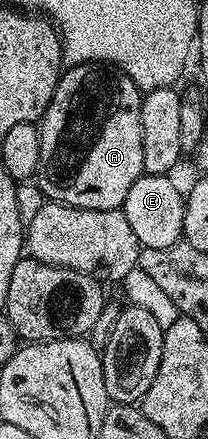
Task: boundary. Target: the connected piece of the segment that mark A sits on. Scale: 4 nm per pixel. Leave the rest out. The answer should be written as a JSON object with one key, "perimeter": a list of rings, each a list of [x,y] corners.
{"perimeter":[[[79,63],[70,66],[57,82],[55,93],[39,120],[41,166],[35,176],[44,198],[67,207],[88,211],[115,211],[125,206],[127,189],[143,173],[143,92],[125,71],[104,63]]]}

